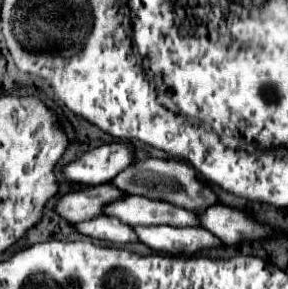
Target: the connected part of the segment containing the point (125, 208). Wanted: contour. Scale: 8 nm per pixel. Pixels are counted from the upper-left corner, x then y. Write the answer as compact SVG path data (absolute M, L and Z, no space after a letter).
M123 196L121 200L105 208L107 216L115 216L131 226L181 226L195 228L201 226L195 212L173 206L169 202L151 200L145 196Z

